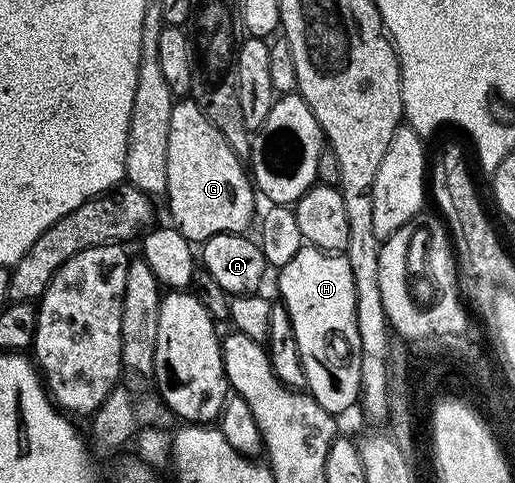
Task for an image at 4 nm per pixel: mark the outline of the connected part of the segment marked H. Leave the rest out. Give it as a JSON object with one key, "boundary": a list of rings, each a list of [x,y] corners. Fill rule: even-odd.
{"boundary":[[[303,247],[295,255],[289,263],[279,270],[277,276],[277,289],[279,299],[287,307],[289,318],[291,319],[291,327],[295,331],[295,343],[299,347],[299,355],[301,356],[301,366],[305,372],[305,385],[310,397],[316,399],[319,407],[323,407],[327,412],[334,415],[342,415],[349,408],[358,404],[361,396],[361,372],[359,371],[359,363],[361,362],[361,352],[359,351],[359,327],[355,323],[355,279],[351,275],[351,263],[347,263],[347,259],[341,253],[325,253],[321,249],[312,247]]]}

